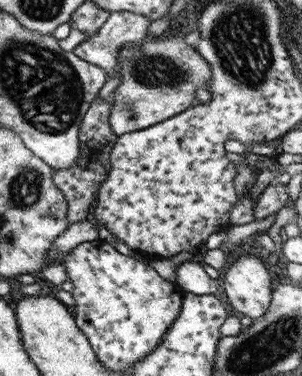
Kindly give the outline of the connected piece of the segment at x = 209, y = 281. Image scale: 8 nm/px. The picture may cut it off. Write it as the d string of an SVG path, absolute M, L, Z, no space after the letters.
M184 261L173 265L176 268L176 270L174 270L174 275L176 275L175 282L177 282L177 287L180 290L183 290L183 292L192 293L196 296L202 296L214 295L214 292L218 290L218 284L216 283L216 279L208 277L208 274L206 274L206 272L204 272L202 267L200 266L200 262Z

